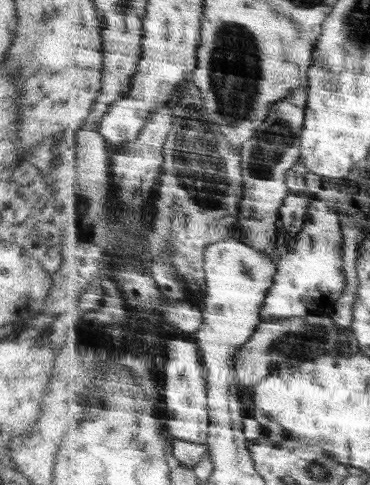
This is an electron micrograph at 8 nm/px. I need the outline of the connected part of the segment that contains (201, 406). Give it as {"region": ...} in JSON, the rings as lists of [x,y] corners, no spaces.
{"region":[[[171,337],[167,341],[166,353],[166,403],[168,403],[168,425],[170,433],[176,439],[194,441],[196,444],[208,445],[208,427],[210,427],[210,415],[208,415],[208,377],[203,361],[203,354],[199,342],[191,337]]]}

